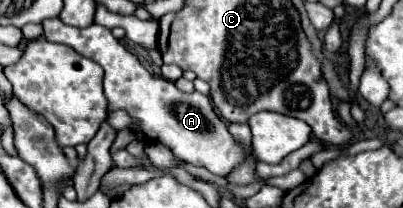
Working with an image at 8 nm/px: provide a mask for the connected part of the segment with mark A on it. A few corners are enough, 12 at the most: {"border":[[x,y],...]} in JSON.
{"border":[[96,23],[48,41],[104,69],[108,109],[220,177],[252,157],[210,97],[186,95]]}

